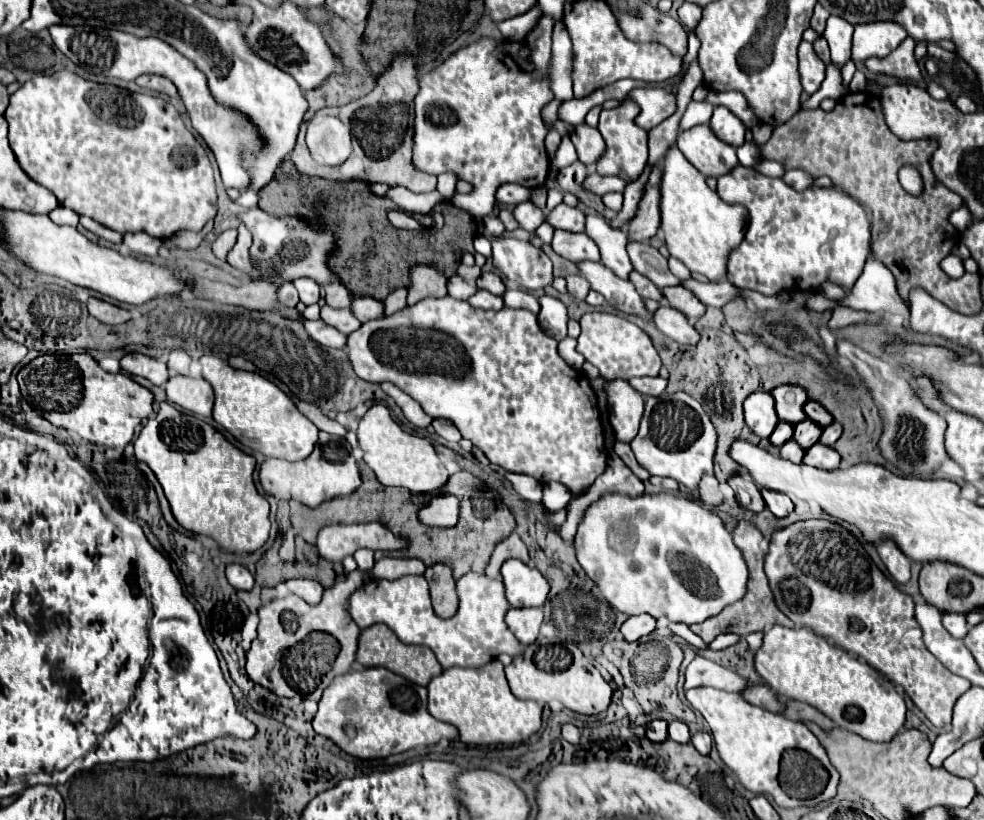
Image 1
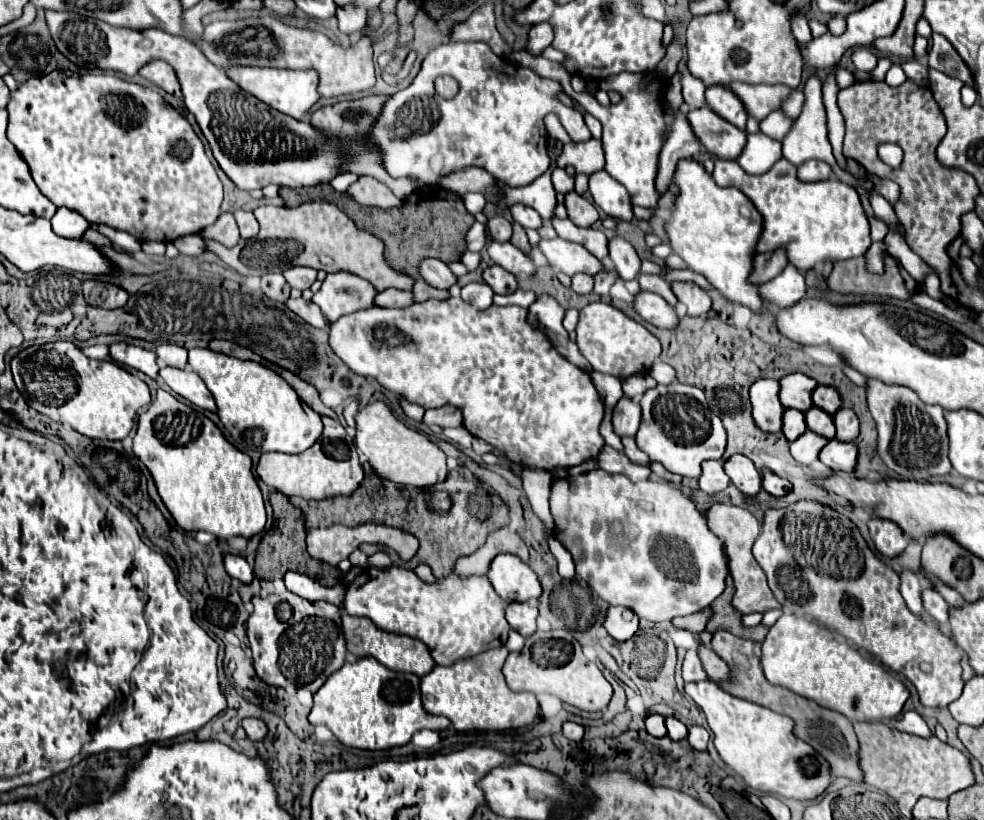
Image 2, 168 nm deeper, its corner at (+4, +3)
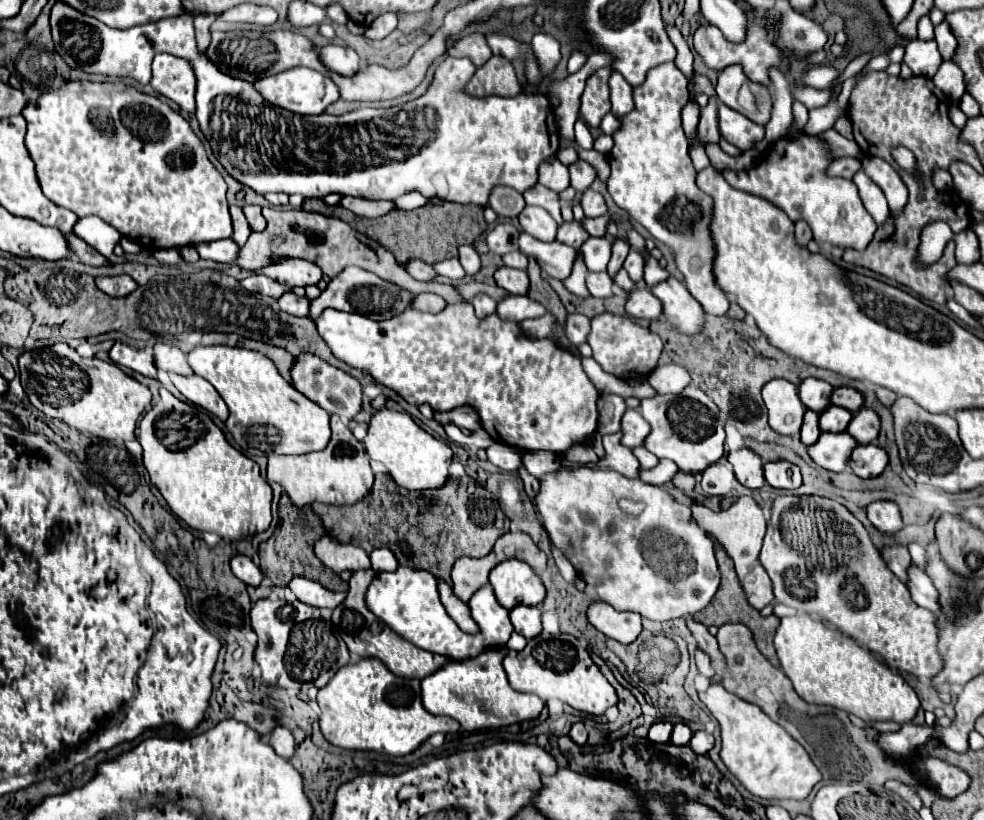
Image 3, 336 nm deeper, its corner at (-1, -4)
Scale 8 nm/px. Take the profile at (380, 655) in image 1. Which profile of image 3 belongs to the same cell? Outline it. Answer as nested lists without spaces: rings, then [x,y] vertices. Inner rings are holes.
[[[368,568],[368,570],[358,570],[352,574],[350,578],[350,588],[348,588],[348,596],[346,596],[346,602],[342,606],[338,606],[332,614],[332,622],[336,624],[336,628],[340,630],[342,634],[342,640],[346,642],[348,650],[358,654],[360,658],[378,658],[382,660],[390,672],[394,672],[396,676],[402,676],[402,678],[426,678],[430,674],[434,674],[436,670],[440,670],[448,660],[438,656],[438,654],[432,654],[432,652],[426,652],[422,648],[416,648],[412,646],[408,640],[404,640],[402,636],[398,636],[396,632],[392,632],[388,626],[384,626],[384,622],[376,620],[368,610],[366,610],[366,604],[364,604],[364,592],[366,588],[370,586],[372,578],[374,578],[374,570]]]

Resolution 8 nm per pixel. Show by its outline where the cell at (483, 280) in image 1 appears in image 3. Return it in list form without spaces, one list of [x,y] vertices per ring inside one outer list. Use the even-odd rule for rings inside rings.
[[[504,266],[494,272],[494,280],[496,280],[496,286],[504,288],[508,294],[514,294],[514,296],[528,294],[528,276],[524,270]]]

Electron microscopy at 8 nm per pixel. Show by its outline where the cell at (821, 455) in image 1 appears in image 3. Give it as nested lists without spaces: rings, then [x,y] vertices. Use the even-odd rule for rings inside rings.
[[[874,444],[856,446],[848,458],[848,466],[858,478],[874,478],[882,474],[886,464],[888,464],[888,454]]]

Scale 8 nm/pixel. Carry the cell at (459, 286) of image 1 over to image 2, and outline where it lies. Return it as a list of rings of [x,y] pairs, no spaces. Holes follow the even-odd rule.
[[[431,257],[419,263],[419,275],[421,279],[425,279],[429,285],[437,289],[451,289],[457,281],[457,277],[449,271],[449,267],[443,261],[431,259]]]

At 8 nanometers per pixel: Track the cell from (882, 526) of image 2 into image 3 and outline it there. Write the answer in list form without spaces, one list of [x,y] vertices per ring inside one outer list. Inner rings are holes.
[[[872,502],[866,508],[866,512],[868,512],[868,520],[872,522],[872,526],[884,534],[896,534],[904,528],[900,510],[894,502]]]

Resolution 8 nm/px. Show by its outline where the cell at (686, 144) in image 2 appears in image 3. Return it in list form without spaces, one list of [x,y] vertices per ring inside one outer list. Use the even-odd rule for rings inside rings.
[[[712,98],[708,102],[708,106],[700,110],[700,120],[698,120],[698,126],[696,126],[696,140],[702,146],[720,142],[718,122],[716,122],[716,98]]]

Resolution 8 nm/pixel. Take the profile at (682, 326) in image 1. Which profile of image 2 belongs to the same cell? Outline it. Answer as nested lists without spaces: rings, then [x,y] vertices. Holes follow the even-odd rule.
[[[639,291],[635,295],[633,301],[635,311],[651,325],[655,327],[663,327],[663,329],[673,329],[677,327],[677,315],[675,309],[657,293],[649,293],[649,291]]]

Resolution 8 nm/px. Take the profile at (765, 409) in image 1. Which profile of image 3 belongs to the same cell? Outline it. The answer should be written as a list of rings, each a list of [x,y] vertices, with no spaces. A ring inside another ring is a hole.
[[[770,380],[764,388],[762,388],[762,400],[768,408],[768,424],[774,432],[778,434],[798,434],[800,426],[802,426],[802,402],[798,402],[798,386],[794,386],[788,380]]]

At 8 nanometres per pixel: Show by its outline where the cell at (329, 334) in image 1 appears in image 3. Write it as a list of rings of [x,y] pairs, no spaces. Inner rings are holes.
[[[294,292],[278,298],[278,304],[284,312],[298,316],[298,318],[310,318],[310,300],[308,298],[300,298]]]

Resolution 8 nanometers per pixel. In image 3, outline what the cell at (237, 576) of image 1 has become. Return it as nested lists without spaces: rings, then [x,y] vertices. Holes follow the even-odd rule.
[[[234,556],[232,558],[232,572],[238,580],[242,580],[248,586],[258,586],[262,582],[260,568],[248,556]]]

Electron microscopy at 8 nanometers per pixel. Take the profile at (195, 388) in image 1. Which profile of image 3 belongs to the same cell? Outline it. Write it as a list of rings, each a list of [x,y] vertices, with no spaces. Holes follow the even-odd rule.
[[[170,374],[172,384],[180,390],[180,394],[190,400],[196,406],[202,406],[204,410],[212,412],[214,416],[218,416],[220,420],[228,418],[228,408],[224,404],[224,400],[220,398],[220,394],[214,390],[214,386],[210,382],[206,382],[204,378],[192,374],[192,376],[178,376],[178,374]]]

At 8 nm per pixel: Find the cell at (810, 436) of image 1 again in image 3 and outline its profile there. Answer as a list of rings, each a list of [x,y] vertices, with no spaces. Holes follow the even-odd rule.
[[[828,406],[818,418],[818,426],[822,432],[844,432],[850,416],[852,414],[848,410],[842,410],[840,406]]]

